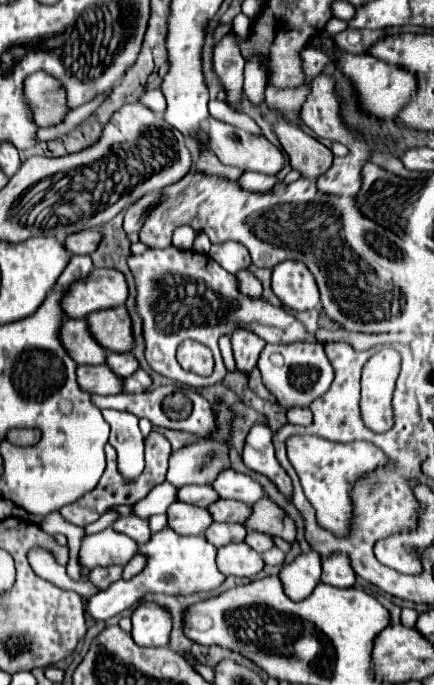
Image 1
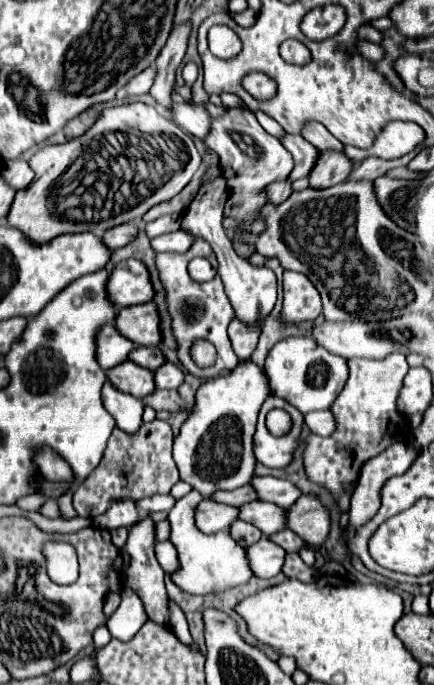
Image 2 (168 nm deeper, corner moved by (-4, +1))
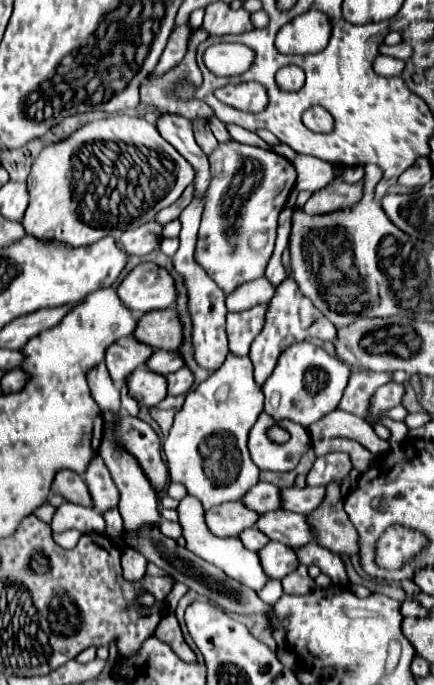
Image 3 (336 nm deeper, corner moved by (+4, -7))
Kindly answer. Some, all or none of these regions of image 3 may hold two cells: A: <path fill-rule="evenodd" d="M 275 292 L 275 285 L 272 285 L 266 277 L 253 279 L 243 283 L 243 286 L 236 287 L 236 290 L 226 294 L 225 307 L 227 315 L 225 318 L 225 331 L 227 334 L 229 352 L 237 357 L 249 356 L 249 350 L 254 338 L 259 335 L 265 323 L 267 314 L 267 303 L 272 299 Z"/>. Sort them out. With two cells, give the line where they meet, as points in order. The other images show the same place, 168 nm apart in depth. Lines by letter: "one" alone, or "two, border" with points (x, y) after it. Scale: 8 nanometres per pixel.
A: two, border (266, 304), (260, 303), (239, 312), (227, 312)

